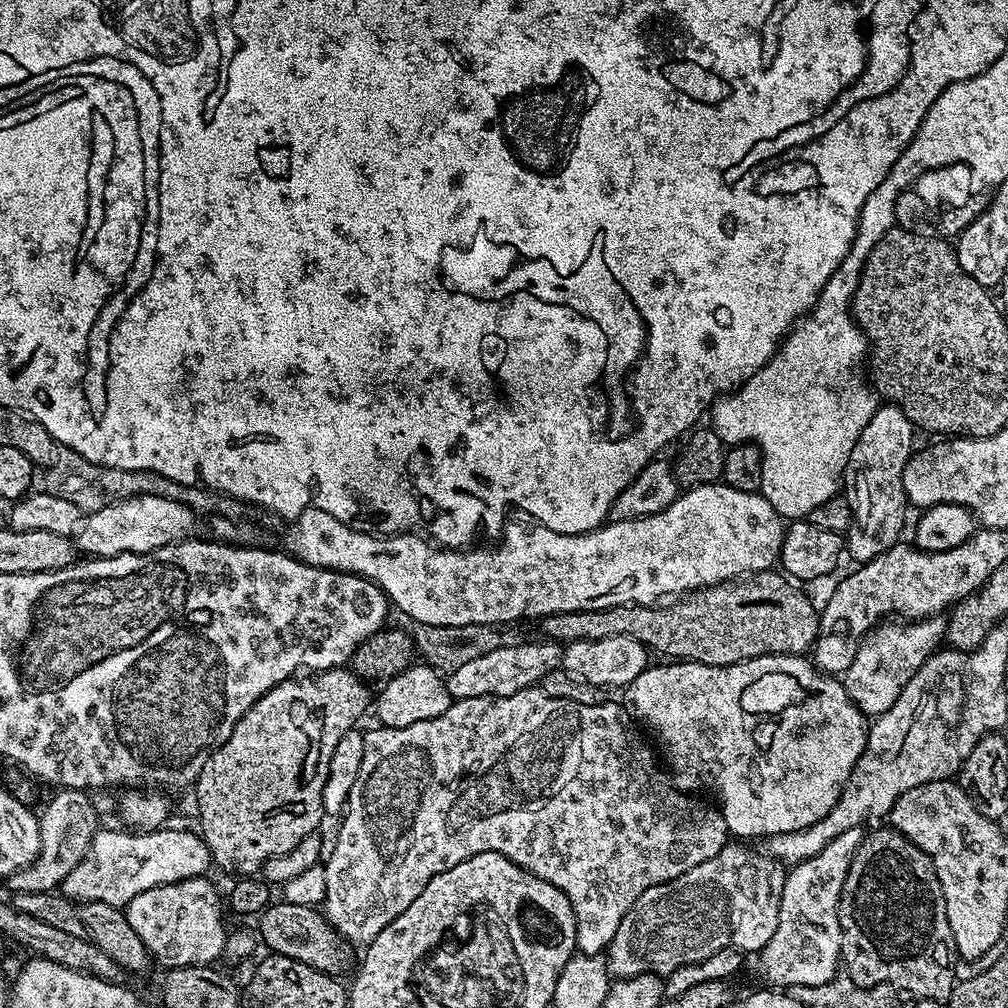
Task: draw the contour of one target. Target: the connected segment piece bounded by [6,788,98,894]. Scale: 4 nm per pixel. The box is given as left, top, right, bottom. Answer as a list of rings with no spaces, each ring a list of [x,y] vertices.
[[[60,788],[57,796],[39,813],[40,852],[30,865],[7,877],[6,884],[13,893],[51,893],[74,870],[92,847],[92,835],[98,830],[96,808],[87,791],[78,788]]]

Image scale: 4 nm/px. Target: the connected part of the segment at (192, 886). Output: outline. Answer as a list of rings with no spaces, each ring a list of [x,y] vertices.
[[[189,878],[187,880],[181,880],[174,884],[163,884],[160,888],[151,888],[150,890],[146,890],[142,894],[138,894],[132,901],[128,903],[126,909],[126,915],[128,917],[128,921],[130,922],[130,926],[134,926],[134,934],[138,934],[138,938],[142,938],[142,942],[146,946],[146,950],[148,951],[149,957],[153,961],[156,960],[160,964],[165,964],[165,969],[171,970],[174,968],[190,968],[193,966],[208,966],[213,963],[212,959],[215,958],[216,955],[221,951],[222,953],[226,948],[226,931],[224,932],[224,915],[225,913],[222,911],[222,908],[212,908],[212,887],[211,883],[206,882],[207,879],[204,878]]]

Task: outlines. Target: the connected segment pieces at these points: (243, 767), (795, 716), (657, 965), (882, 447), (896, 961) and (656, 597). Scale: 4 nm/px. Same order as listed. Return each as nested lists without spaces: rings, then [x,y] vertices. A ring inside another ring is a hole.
[[[304,674],[301,680],[292,680],[296,678],[285,678],[279,684],[275,684],[272,689],[262,694],[257,700],[241,716],[239,722],[236,723],[232,732],[229,734],[228,740],[224,740],[215,750],[209,751],[203,757],[204,765],[200,768],[200,773],[194,776],[194,784],[196,780],[196,804],[200,807],[200,816],[204,821],[201,822],[199,831],[202,833],[203,839],[207,840],[210,845],[213,861],[217,865],[232,863],[240,874],[256,874],[264,867],[264,861],[274,858],[278,854],[286,854],[286,850],[290,850],[294,846],[298,846],[296,836],[284,836],[281,842],[280,836],[276,836],[276,832],[280,832],[280,828],[276,828],[276,816],[288,816],[288,812],[276,812],[276,808],[284,808],[284,804],[296,804],[296,796],[316,796],[324,793],[324,783],[328,777],[330,770],[330,758],[334,754],[334,746],[338,746],[338,738],[342,738],[342,734],[346,734],[346,730],[350,730],[357,723],[354,718],[312,718],[312,682],[314,682],[314,674]]]
[[[759,656],[753,660],[744,660],[740,664],[728,664],[724,668],[715,668],[709,664],[694,664],[691,662],[660,662],[657,668],[654,666],[648,666],[644,669],[644,672],[638,674],[637,678],[630,685],[630,691],[632,691],[632,704],[636,707],[635,715],[645,720],[654,731],[660,735],[660,740],[664,743],[664,748],[668,751],[668,756],[677,764],[680,768],[688,768],[691,764],[700,763],[700,768],[709,776],[710,779],[716,783],[716,792],[720,795],[720,801],[718,801],[719,807],[724,814],[724,821],[728,827],[729,833],[736,838],[744,838],[740,836],[764,836],[763,838],[771,838],[773,836],[780,836],[783,832],[800,831],[804,827],[809,827],[811,824],[816,824],[823,818],[824,815],[829,814],[832,807],[838,802],[841,795],[843,795],[849,785],[849,780],[852,777],[852,772],[855,770],[856,764],[859,762],[859,756],[863,754],[863,750],[867,745],[867,738],[869,732],[869,721],[866,719],[863,712],[860,711],[860,707],[852,700],[848,694],[847,688],[835,675],[825,674],[816,667],[815,663],[811,659],[804,656]]]
[[[729,842],[722,850],[718,850],[718,854],[714,854],[714,858],[706,858],[706,862],[698,862],[698,866],[678,874],[673,880],[650,886],[650,890],[642,893],[638,902],[634,902],[634,906],[622,918],[606,950],[606,963],[613,977],[627,978],[651,972],[666,978],[674,970],[702,962],[718,950],[734,948],[741,954],[759,953],[766,942],[774,938],[774,930],[778,930],[785,865],[763,851],[755,852],[740,844],[743,843]]]
[[[885,403],[872,413],[854,450],[850,450],[842,477],[842,495],[852,511],[852,524],[846,533],[846,556],[856,560],[857,565],[890,550],[901,539],[904,511],[910,508],[904,492],[904,467],[914,452],[912,432],[914,425],[908,421],[906,414],[902,414],[895,404]]]
[[[885,826],[877,832],[863,837],[850,862],[844,889],[840,895],[838,910],[840,923],[840,959],[843,971],[859,988],[873,988],[887,984],[889,988],[924,1000],[947,1001],[958,976],[952,969],[954,945],[950,922],[946,918],[946,902],[938,874],[932,860],[918,846],[910,843],[905,836]]]
[[[723,482],[697,484],[689,487],[687,490],[681,491],[676,501],[670,506],[666,506],[666,510],[662,510],[658,514],[650,514],[633,520],[612,520],[597,528],[600,533],[600,604],[605,604],[607,608],[613,608],[619,604],[646,604],[652,606],[665,598],[672,598],[677,594],[687,594],[697,588],[706,588],[709,584],[734,580],[748,575],[749,572],[767,572],[780,559],[780,547],[784,541],[785,527],[785,521],[773,510],[771,502],[761,496],[759,491],[734,490],[730,485]]]

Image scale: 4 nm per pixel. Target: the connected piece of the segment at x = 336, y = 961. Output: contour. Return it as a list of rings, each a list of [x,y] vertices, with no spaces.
[[[287,902],[279,903],[269,903],[258,916],[260,936],[264,939],[269,953],[294,958],[306,966],[329,974],[339,973],[339,968],[347,966],[348,952],[343,948],[345,945],[342,943],[341,933],[337,931],[333,921],[325,916],[319,907],[300,906]]]

